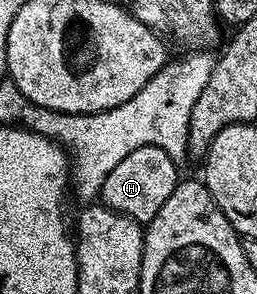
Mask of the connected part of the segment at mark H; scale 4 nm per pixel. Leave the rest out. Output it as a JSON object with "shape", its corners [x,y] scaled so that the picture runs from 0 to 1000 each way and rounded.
{"shape":[[[541,500],[541,514],[510,514],[479,554],[447,565],[447,582],[401,609],[389,680],[420,711],[494,731],[510,745],[572,759],[619,731],[619,704],[650,690],[665,650],[681,650],[696,612],[696,568],[658,537],[650,514],[619,500]]]}

